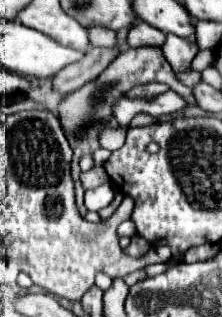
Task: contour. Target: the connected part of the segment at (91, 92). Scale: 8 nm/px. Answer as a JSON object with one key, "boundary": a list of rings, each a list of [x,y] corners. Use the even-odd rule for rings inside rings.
{"boundary":[[[128,48],[128,50],[122,50],[122,54],[118,54],[98,78],[90,80],[80,90],[68,94],[60,102],[58,116],[60,116],[60,122],[62,122],[62,128],[64,128],[66,136],[74,138],[74,140],[80,140],[80,134],[86,128],[92,128],[98,122],[108,122],[114,116],[116,102],[120,98],[124,98],[134,86],[144,86],[144,84],[150,84],[150,82],[162,82],[162,84],[166,84],[170,89],[184,96],[190,106],[197,104],[192,90],[179,82],[175,74],[172,74],[172,68],[168,66],[168,60],[164,58],[162,50],[156,50],[156,48]]]}

